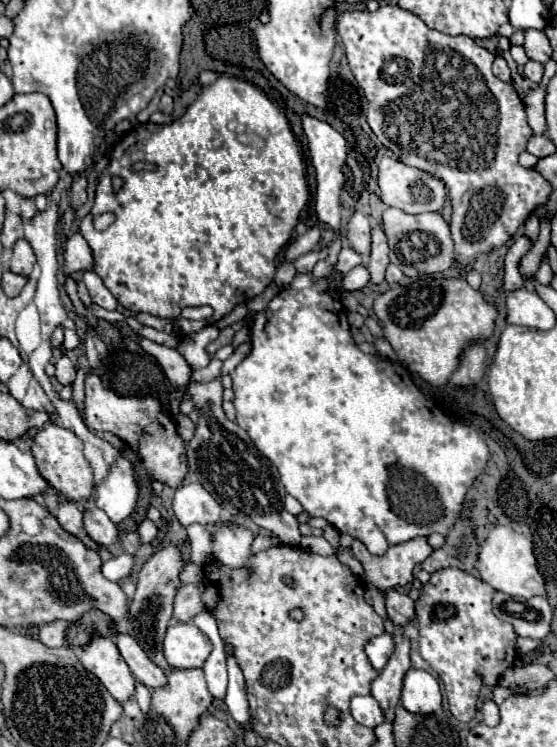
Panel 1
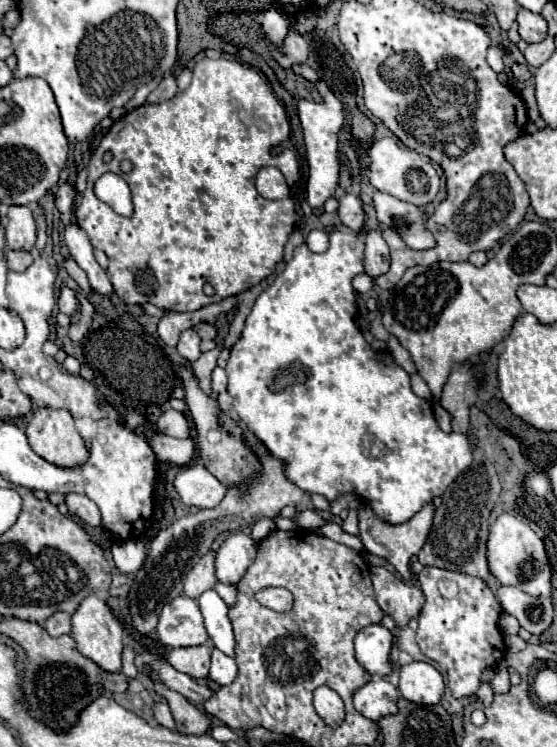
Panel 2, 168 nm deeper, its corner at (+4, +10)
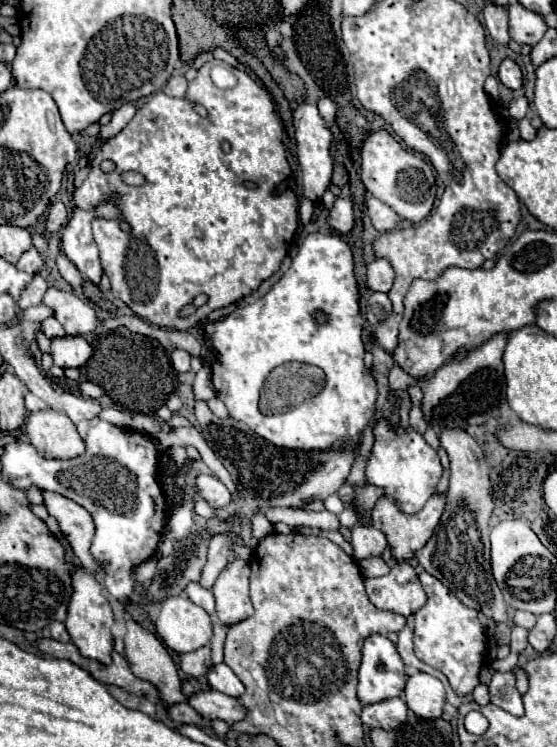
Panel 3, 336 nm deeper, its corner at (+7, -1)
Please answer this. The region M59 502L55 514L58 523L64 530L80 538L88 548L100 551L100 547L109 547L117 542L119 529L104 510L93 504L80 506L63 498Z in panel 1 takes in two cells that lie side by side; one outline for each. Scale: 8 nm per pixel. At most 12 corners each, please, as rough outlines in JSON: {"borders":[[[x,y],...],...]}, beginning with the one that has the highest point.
{"borders":[[[59,499],[55,514],[60,526],[94,551],[98,543],[83,526],[82,506]],[[96,505],[82,506],[83,526],[100,547],[117,542],[119,529]]]}

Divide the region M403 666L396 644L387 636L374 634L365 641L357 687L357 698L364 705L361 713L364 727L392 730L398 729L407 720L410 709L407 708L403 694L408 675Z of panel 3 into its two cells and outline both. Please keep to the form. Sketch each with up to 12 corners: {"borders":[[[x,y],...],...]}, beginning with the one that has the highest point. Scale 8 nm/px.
{"borders":[[[396,644],[363,646],[357,698],[374,705],[403,696],[408,678]],[[403,696],[363,706],[369,729],[398,729],[409,712]]]}

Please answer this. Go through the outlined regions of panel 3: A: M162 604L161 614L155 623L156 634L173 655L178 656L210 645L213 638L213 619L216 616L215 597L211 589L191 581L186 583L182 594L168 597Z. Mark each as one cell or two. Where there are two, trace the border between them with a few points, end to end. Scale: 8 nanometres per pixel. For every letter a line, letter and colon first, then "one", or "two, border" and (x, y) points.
A: two, border (183, 593), (202, 606), (213, 618)

